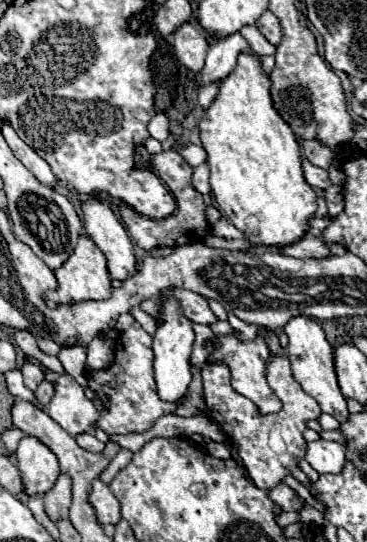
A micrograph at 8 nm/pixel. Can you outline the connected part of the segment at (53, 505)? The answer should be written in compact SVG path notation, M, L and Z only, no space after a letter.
M61 472L55 486L43 494L45 500L45 512L51 516L53 522L59 518L67 518L69 506L71 506L71 476Z

